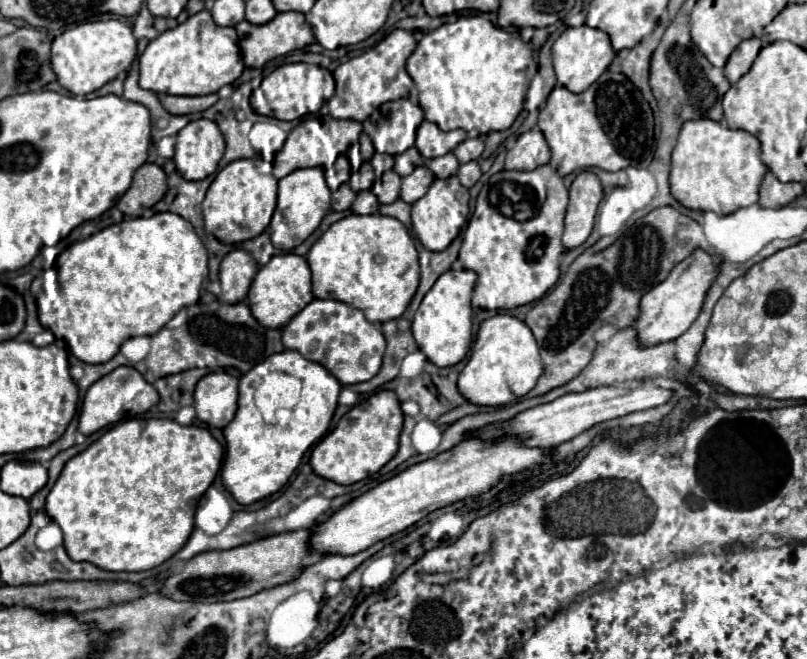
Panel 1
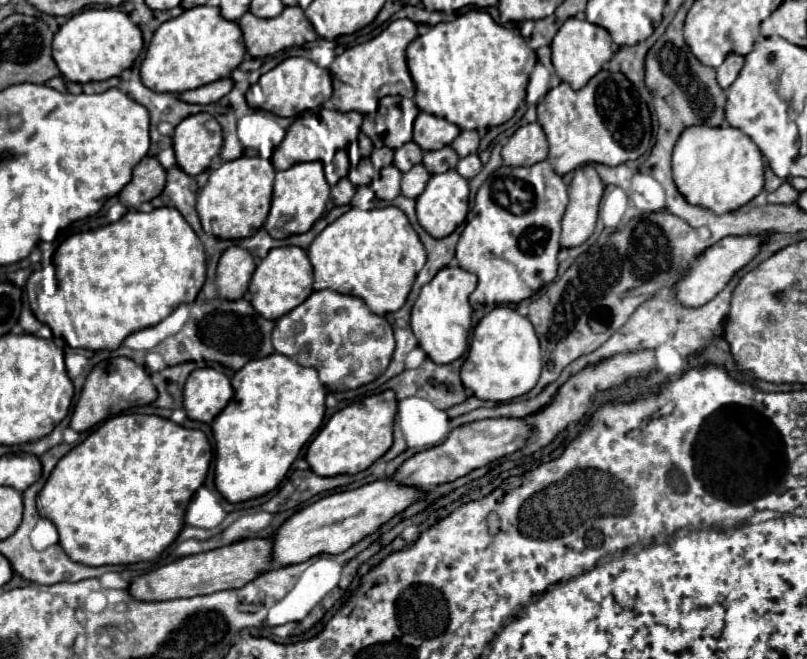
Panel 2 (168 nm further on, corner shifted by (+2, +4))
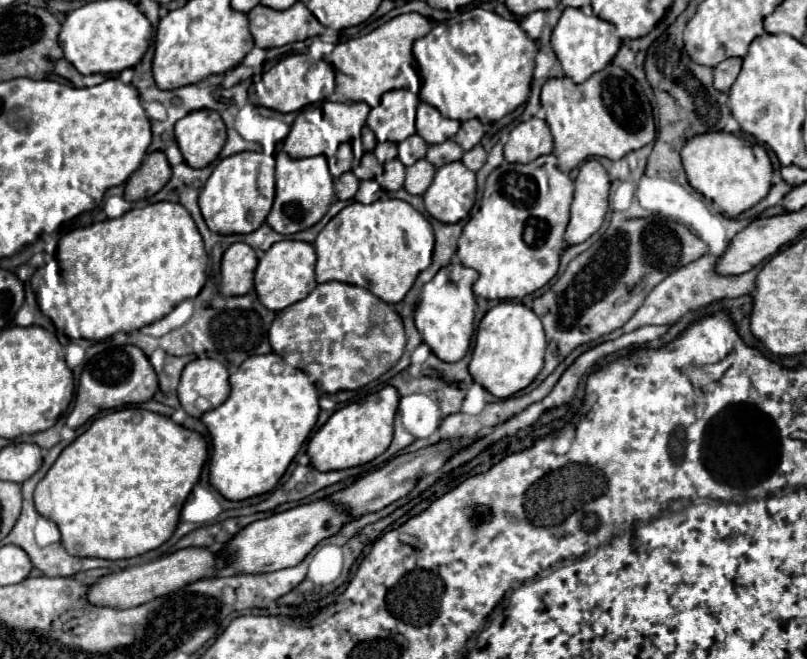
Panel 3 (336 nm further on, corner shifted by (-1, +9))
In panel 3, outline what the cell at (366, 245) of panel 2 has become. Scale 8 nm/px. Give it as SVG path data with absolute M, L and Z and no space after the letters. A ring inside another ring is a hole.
M379 199L371 205L363 203L349 203L345 209L341 209L317 235L313 247L317 254L315 275L317 283L327 281L341 281L365 287L373 291L381 301L385 303L399 303L411 285L415 283L417 275L425 271L431 263L431 245L435 245L435 235L431 223L407 201L401 199Z

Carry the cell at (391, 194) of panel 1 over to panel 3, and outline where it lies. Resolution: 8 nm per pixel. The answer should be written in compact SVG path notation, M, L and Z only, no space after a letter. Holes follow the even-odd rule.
M393 159L393 161L387 161L383 167L385 167L385 173L377 177L377 183L387 191L399 191L405 181L405 165L399 159Z

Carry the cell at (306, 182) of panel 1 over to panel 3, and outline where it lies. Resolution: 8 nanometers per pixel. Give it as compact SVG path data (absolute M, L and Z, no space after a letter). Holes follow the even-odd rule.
M287 153L277 155L277 195L267 223L283 235L291 235L313 227L327 213L333 201L333 177L329 173L325 156L318 155L303 159L291 159Z

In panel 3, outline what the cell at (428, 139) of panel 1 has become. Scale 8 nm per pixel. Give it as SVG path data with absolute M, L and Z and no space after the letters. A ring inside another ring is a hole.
M419 103L417 107L417 133L429 143L443 143L451 139L459 131L461 123L443 117L433 105L429 103Z

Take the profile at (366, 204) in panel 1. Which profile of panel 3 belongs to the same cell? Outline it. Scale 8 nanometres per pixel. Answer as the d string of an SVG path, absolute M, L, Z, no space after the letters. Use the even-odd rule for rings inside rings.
M369 179L369 181L361 181L359 191L355 195L355 201L359 201L359 203L373 203L381 195L383 195L383 189L379 187L379 183L373 181L373 179Z

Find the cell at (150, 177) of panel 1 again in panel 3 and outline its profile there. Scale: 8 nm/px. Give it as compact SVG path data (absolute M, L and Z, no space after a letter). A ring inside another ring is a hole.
M153 151L125 183L125 199L141 201L155 195L171 177L171 165L163 151Z

